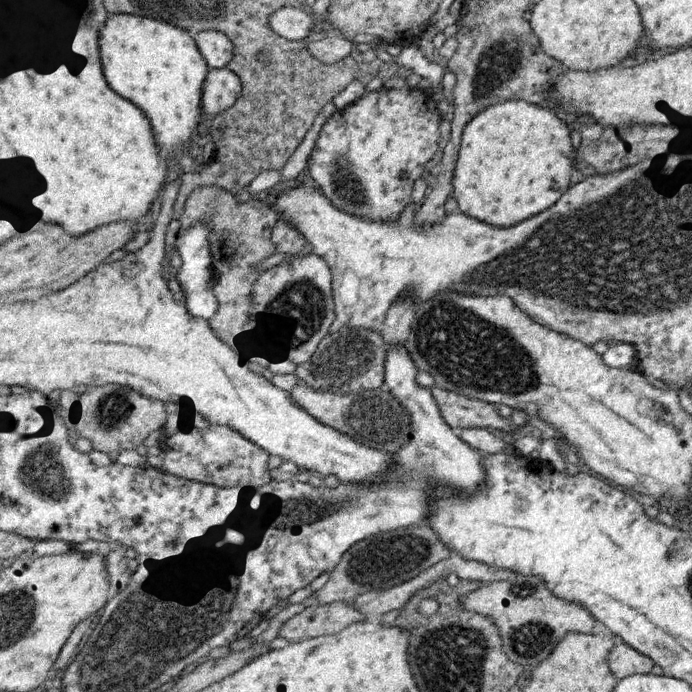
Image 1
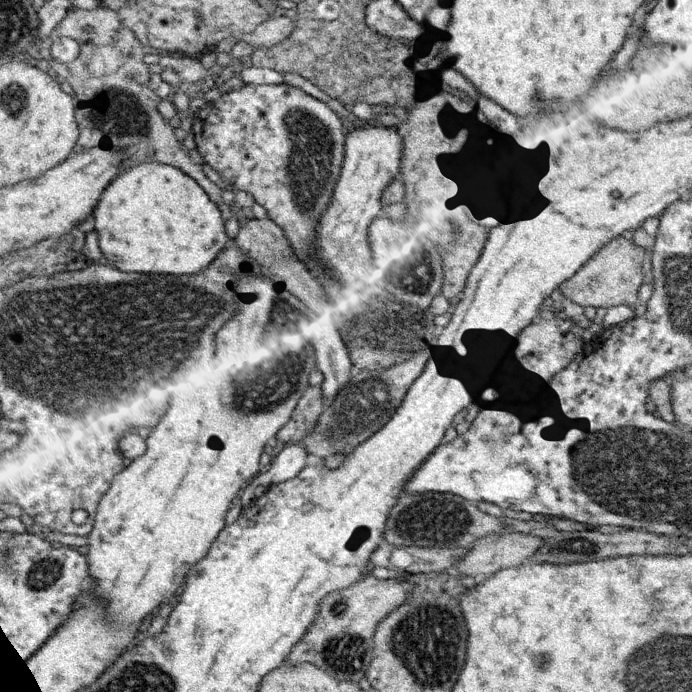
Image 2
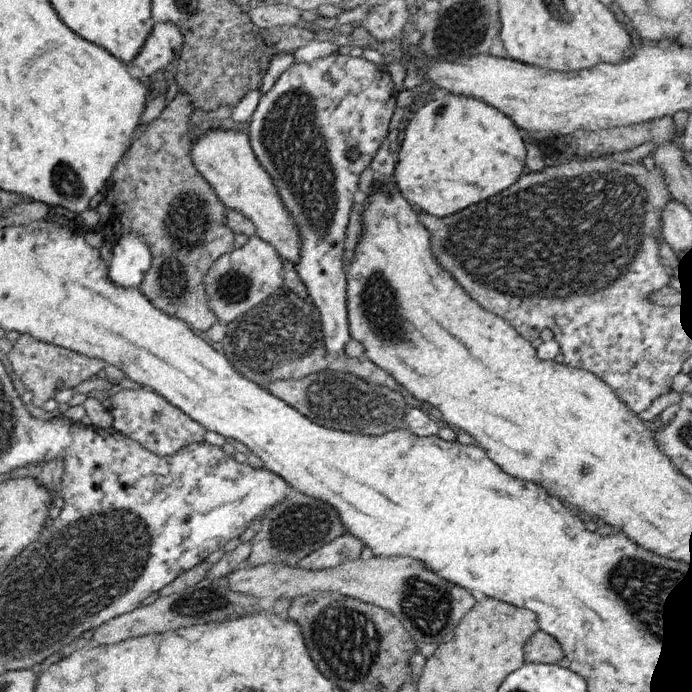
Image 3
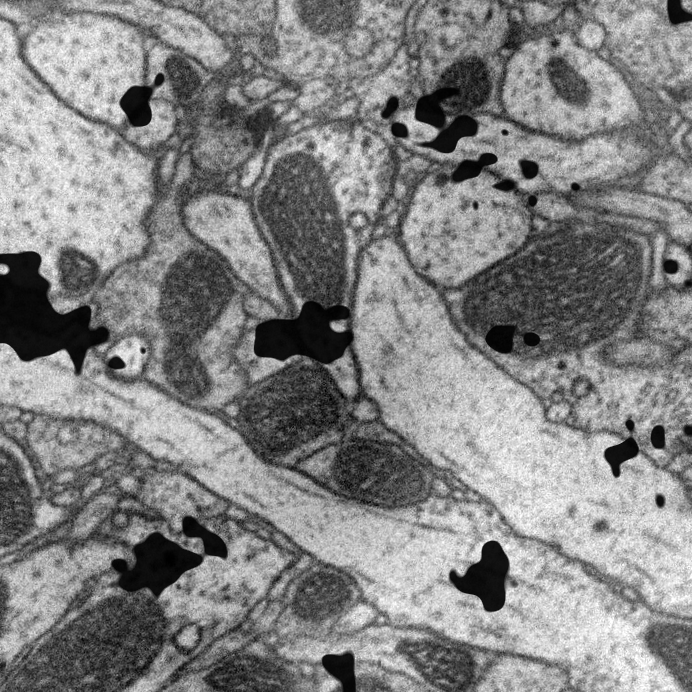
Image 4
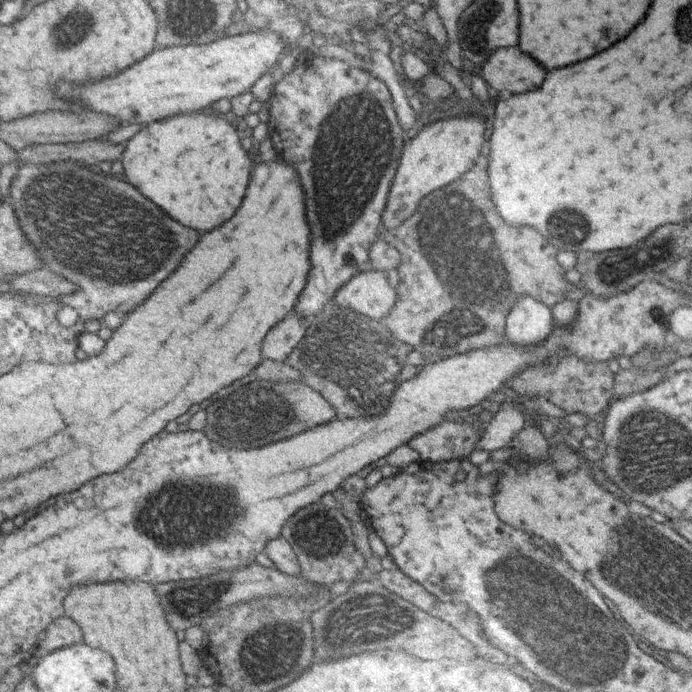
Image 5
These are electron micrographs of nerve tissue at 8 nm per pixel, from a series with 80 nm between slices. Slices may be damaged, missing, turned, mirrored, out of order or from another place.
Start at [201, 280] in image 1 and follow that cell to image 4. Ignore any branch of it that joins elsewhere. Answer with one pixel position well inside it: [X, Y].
[129, 358]

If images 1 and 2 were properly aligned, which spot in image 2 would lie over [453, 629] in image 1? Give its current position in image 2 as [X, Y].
[406, 615]

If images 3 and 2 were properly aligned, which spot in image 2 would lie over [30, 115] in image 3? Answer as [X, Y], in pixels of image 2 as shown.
[541, 27]

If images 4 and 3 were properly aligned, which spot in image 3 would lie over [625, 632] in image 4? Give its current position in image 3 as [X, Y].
[603, 574]

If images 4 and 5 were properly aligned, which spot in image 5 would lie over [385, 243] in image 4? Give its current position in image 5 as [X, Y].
[267, 181]

